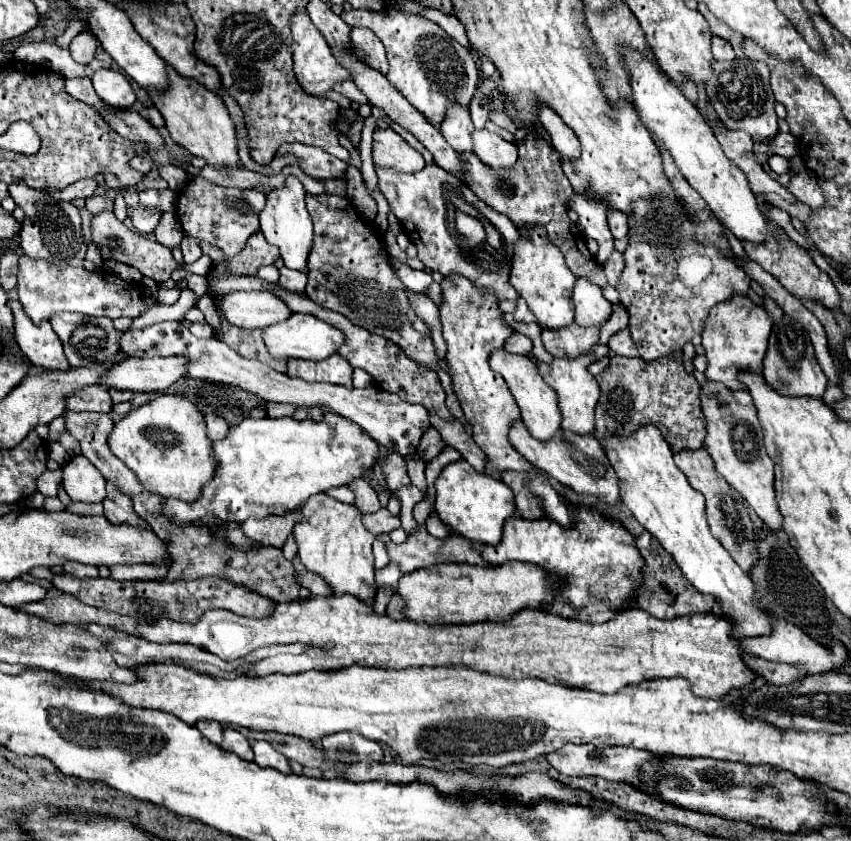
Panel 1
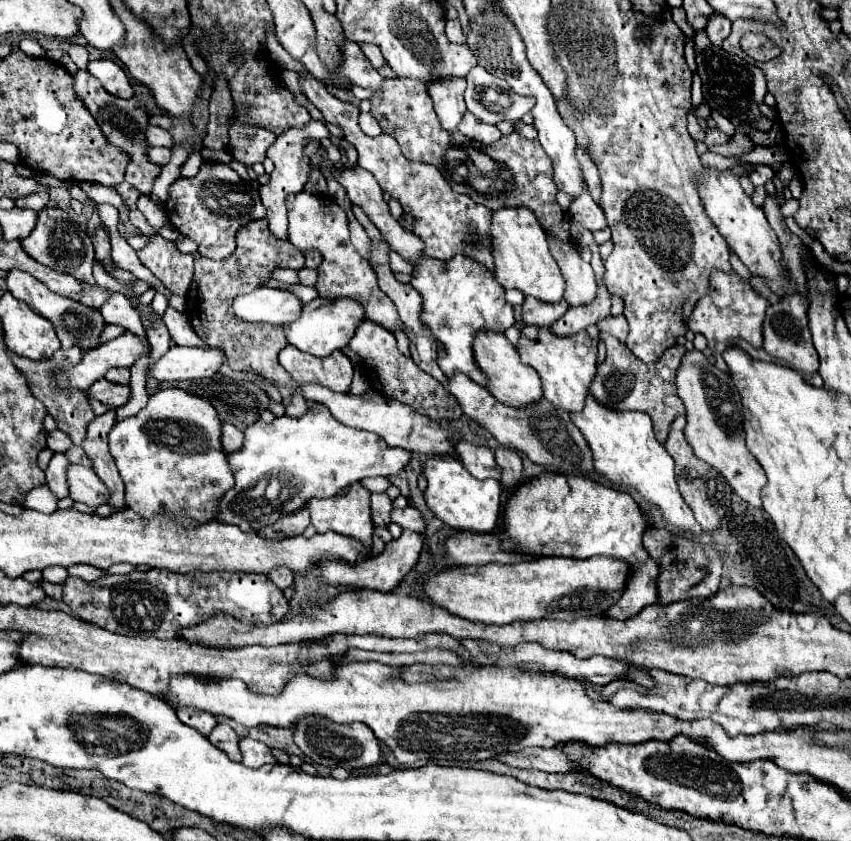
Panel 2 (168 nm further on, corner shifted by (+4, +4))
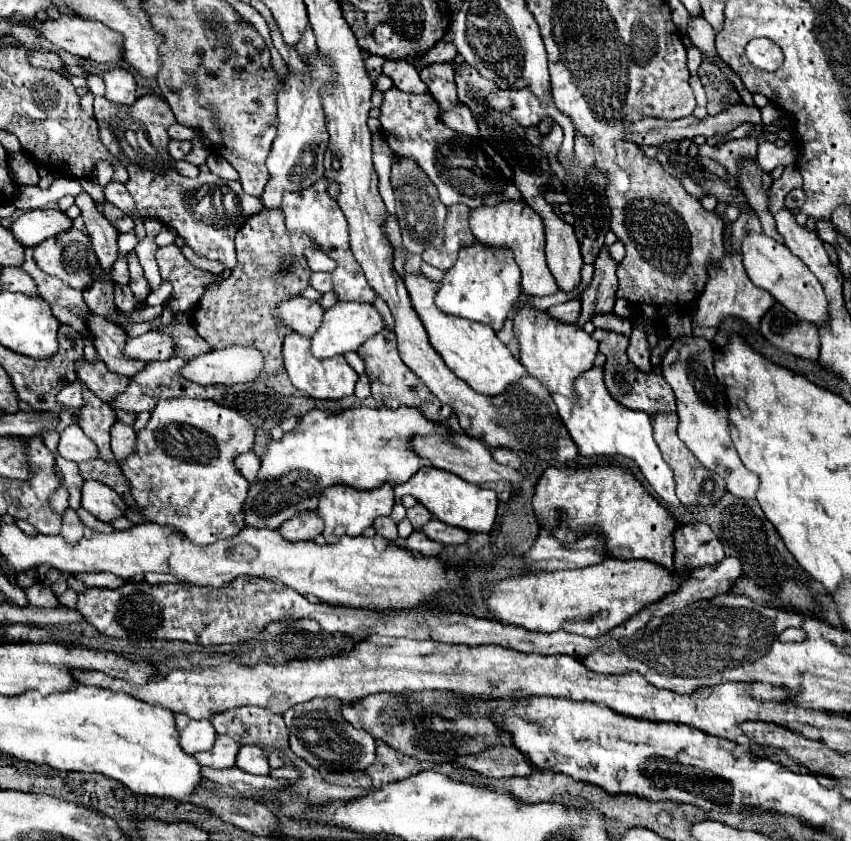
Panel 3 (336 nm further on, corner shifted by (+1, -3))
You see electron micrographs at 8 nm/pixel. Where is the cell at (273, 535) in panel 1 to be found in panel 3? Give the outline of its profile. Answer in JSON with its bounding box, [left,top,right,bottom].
[279,512,323,542]

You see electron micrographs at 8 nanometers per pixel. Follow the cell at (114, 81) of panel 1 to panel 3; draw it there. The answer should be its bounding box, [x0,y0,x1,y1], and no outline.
[103,68,137,104]

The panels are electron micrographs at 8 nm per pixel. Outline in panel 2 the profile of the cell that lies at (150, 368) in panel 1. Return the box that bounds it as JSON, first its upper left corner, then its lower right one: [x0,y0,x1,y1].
[150,345,224,381]

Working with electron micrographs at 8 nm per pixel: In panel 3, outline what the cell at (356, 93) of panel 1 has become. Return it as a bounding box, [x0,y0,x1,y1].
[295,28,317,58]

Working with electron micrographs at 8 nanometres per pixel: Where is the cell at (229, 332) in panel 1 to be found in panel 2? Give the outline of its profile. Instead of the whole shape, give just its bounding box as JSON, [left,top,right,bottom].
[186,219,309,417]

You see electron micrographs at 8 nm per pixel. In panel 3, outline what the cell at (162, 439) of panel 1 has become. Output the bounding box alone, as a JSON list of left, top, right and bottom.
[119,400,255,546]

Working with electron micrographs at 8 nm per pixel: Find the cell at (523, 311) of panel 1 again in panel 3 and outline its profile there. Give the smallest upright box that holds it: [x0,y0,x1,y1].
[547,298,581,324]

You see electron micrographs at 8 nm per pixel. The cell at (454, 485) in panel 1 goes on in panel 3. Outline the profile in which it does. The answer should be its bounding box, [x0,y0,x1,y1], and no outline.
[393,466,497,532]

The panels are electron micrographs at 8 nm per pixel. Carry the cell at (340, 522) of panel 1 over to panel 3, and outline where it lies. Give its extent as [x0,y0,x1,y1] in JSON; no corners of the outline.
[319,486,395,543]

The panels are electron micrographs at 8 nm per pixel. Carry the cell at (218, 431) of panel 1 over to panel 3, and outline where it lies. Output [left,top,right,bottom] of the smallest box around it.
[235,452,259,482]

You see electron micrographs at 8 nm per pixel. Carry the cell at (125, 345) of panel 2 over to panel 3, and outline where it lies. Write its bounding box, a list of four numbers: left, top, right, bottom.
[123,332,173,362]

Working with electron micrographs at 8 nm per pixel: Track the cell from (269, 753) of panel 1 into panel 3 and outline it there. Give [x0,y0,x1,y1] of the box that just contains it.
[237,746,271,776]

